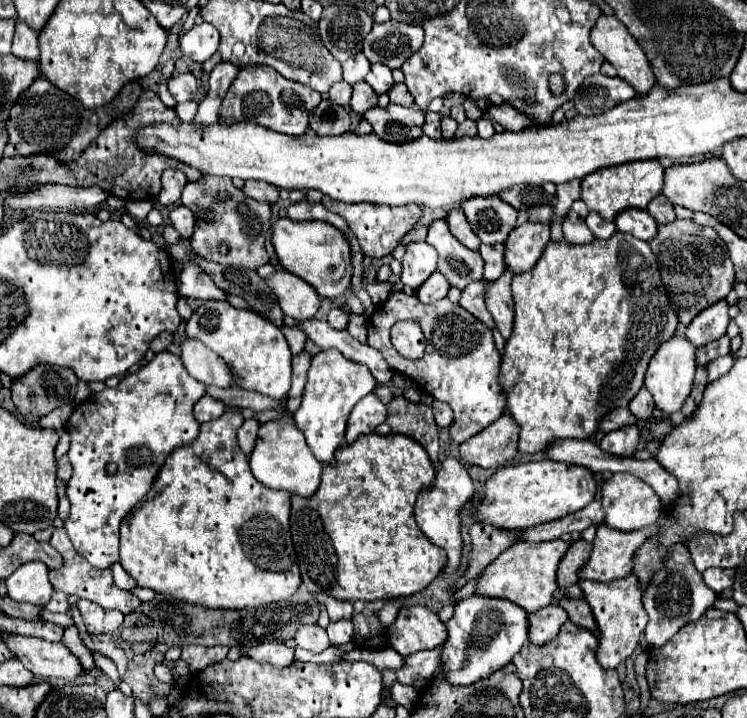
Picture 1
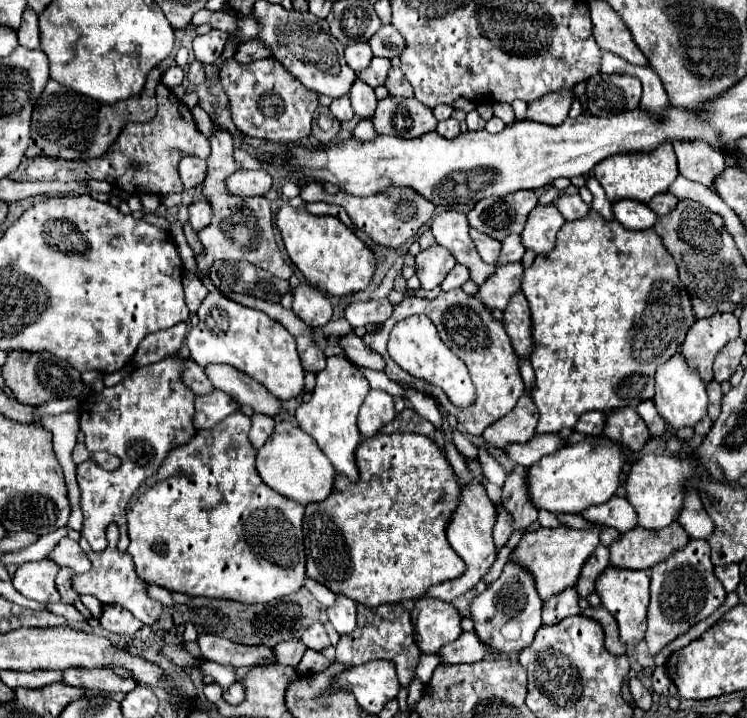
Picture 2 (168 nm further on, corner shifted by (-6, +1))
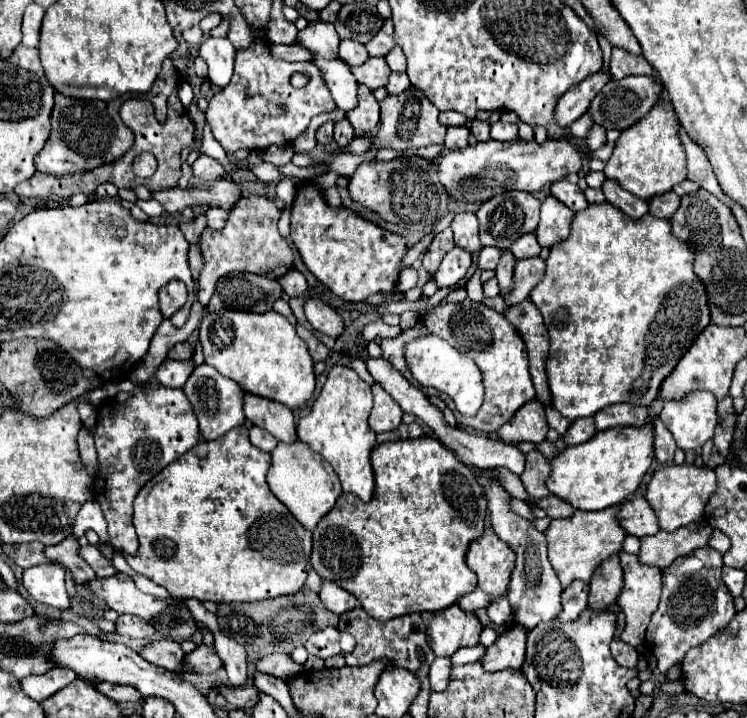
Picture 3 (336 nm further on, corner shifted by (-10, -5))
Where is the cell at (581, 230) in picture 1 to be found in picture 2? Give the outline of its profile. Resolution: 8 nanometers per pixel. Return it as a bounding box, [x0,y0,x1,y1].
[557,193,591,221]

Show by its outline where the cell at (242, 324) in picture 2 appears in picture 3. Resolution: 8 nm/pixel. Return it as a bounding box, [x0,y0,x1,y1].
[199,311,315,409]

